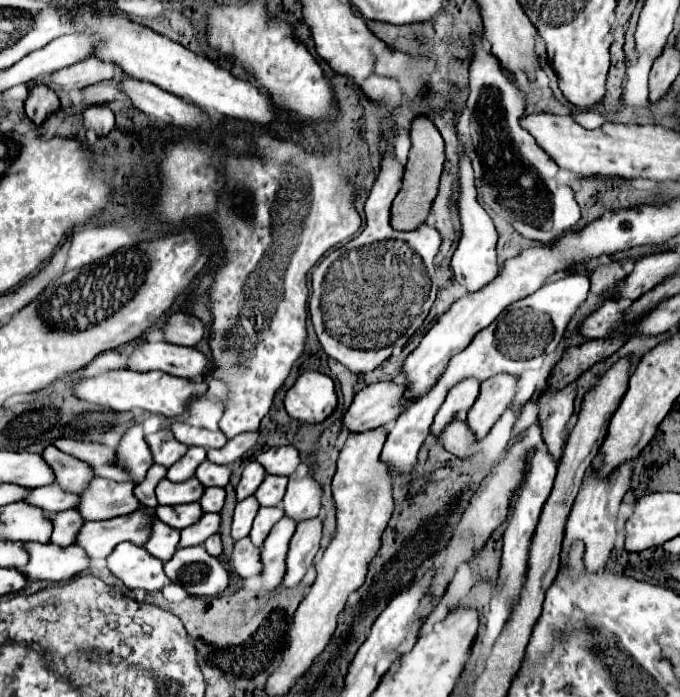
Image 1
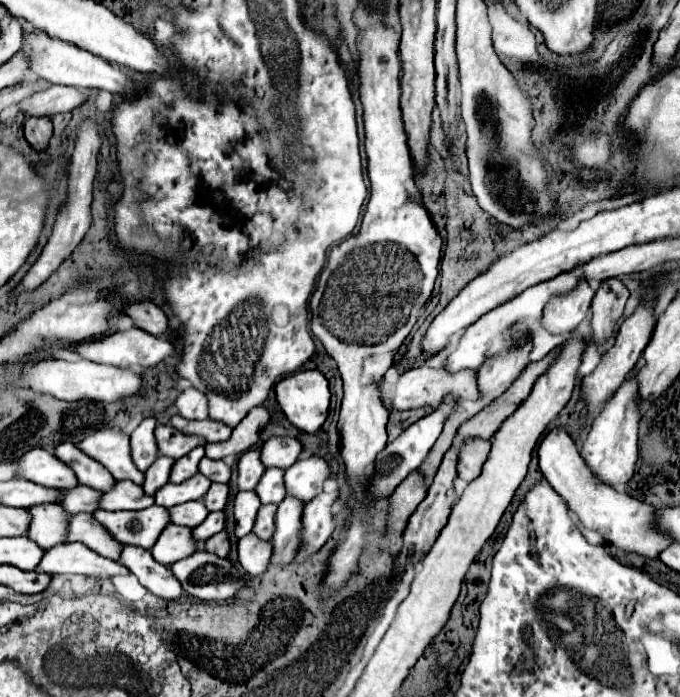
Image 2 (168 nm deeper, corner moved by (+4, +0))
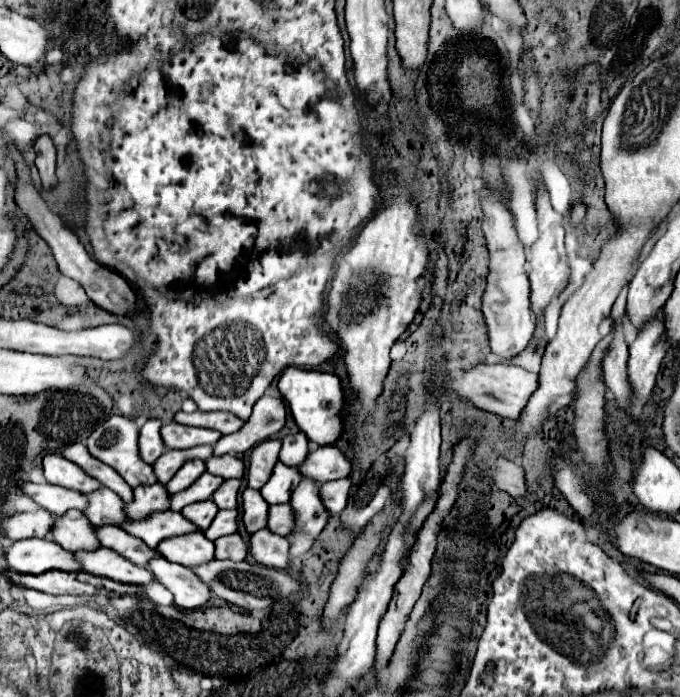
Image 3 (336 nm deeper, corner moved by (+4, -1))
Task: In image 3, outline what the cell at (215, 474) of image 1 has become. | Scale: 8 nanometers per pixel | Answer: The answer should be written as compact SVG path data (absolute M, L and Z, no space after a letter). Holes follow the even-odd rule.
M224 454L224 456L214 456L206 460L206 468L210 474L222 476L222 478L242 478L244 476L244 462L236 456Z

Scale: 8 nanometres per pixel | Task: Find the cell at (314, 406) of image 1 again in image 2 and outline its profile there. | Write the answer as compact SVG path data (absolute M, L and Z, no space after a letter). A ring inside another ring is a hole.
M300 371L276 385L276 399L286 419L304 433L316 433L328 417L330 389L320 371Z

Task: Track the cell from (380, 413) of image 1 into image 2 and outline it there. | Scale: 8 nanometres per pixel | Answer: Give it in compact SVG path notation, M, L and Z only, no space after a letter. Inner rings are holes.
M414 367L408 369L398 377L394 385L390 385L386 379L382 379L380 391L382 391L382 401L386 407L398 409L398 411L408 411L416 407L438 407L444 395L452 393L458 395L458 399L478 399L478 387L476 387L476 373L474 371L458 371L458 373L448 373L446 369L430 369L430 367Z

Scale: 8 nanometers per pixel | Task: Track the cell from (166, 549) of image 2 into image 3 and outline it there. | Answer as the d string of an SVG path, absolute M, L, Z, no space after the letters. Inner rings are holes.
M192 532L170 540L162 540L158 544L158 552L170 562L196 568L198 564L206 564L214 558L214 542L206 540L202 532Z

